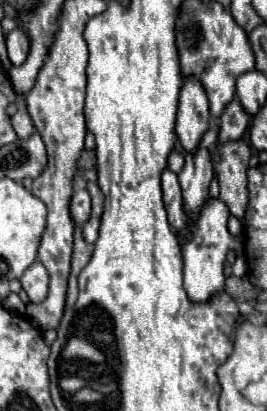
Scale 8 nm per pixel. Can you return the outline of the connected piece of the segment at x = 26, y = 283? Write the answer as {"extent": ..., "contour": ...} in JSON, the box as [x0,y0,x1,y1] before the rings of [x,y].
{"extent":[20,261,48,303],"contour":[[[36,261],[34,265],[28,267],[28,271],[22,275],[20,283],[32,303],[42,301],[48,295],[48,271],[44,269],[44,265],[40,261]]]}

